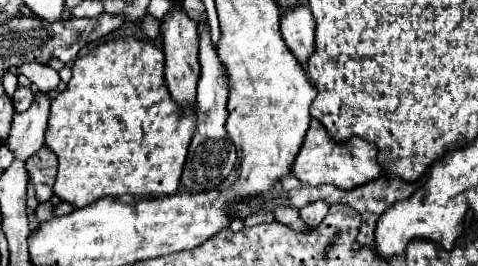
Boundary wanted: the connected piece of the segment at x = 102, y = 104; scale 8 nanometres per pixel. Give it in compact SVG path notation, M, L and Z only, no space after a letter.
M134 37L130 39L118 39L118 41L110 41L104 45L94 47L88 55L80 57L74 61L72 65L72 79L66 87L66 91L62 91L54 101L52 101L52 111L50 111L50 121L48 121L48 131L46 131L46 141L44 145L48 149L52 149L58 157L58 177L54 183L54 195L60 201L70 203L72 207L84 207L86 203L96 201L98 197L104 195L138 195L138 197L158 197L158 195L172 195L176 193L178 185L180 185L180 175L182 175L182 167L186 161L186 153L188 153L188 145L196 127L196 109L194 107L180 107L172 101L166 83L164 83L164 55L162 49L156 47L154 43L144 43L138 41Z

